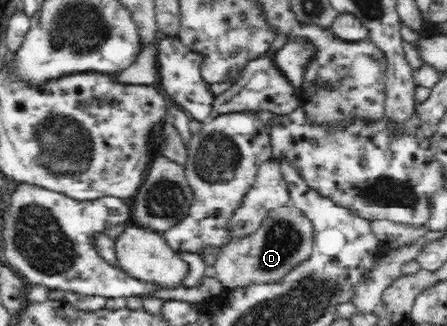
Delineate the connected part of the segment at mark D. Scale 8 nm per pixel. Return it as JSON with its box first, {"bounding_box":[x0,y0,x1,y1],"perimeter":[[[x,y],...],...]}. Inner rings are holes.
{"bounding_box":[213,207,314,290],"perimeter":[[[297,207],[273,209],[261,227],[244,238],[232,239],[221,247],[213,271],[224,290],[263,283],[279,283],[289,271],[312,255],[314,225]]]}

